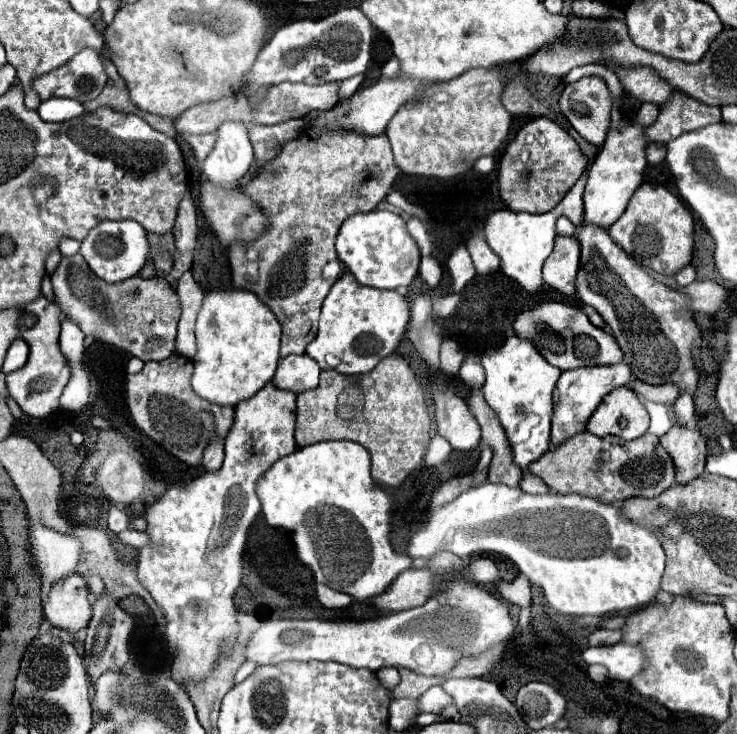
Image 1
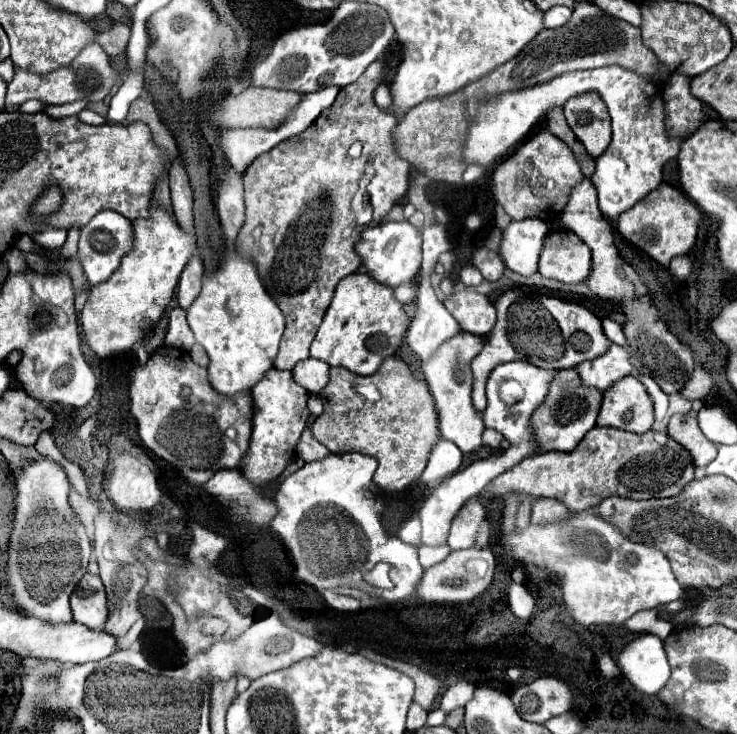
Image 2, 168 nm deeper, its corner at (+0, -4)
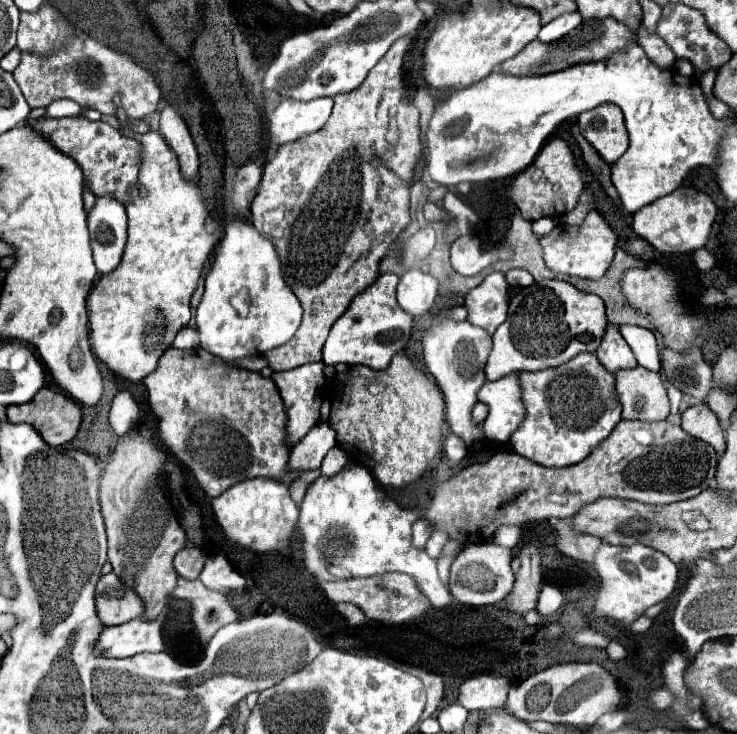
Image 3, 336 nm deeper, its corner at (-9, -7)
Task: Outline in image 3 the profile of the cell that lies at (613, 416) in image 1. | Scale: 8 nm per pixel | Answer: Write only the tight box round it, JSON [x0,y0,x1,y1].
[615,365,669,419]

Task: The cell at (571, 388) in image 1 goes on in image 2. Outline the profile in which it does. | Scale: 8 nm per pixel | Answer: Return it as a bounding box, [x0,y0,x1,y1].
[576,344,634,392]

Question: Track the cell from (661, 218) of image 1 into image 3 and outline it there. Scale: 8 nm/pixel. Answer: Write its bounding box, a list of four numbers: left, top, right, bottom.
[633,187,717,253]

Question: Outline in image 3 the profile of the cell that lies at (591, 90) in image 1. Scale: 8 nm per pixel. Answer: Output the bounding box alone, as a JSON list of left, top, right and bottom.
[579,103,629,165]

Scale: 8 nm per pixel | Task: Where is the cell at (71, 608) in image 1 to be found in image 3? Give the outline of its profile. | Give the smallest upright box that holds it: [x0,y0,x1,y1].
[97,573,143,625]

